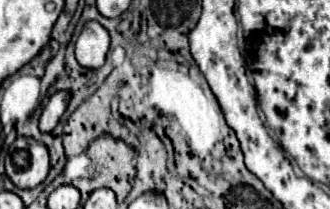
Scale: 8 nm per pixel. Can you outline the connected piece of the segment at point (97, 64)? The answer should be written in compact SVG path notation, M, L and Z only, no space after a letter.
M90 21L84 25L76 41L76 59L82 67L96 71L104 65L108 47L110 47L108 31L100 23Z

